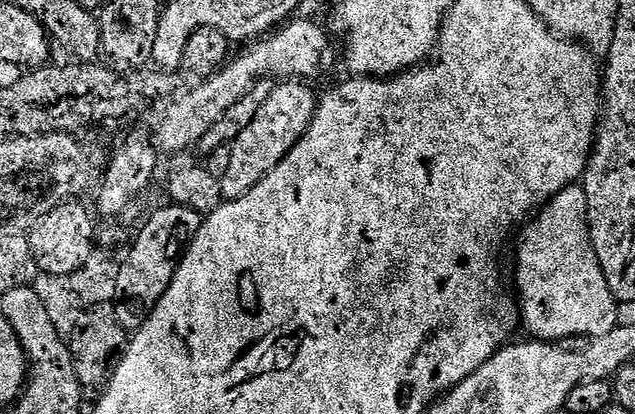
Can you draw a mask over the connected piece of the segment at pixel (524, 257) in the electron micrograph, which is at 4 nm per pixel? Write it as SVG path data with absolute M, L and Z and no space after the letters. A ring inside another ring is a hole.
M571 185L549 199L520 234L515 294L519 299L519 318L530 339L554 344L564 343L564 338L592 340L618 327L619 303L607 284L607 276L589 238L584 185Z

